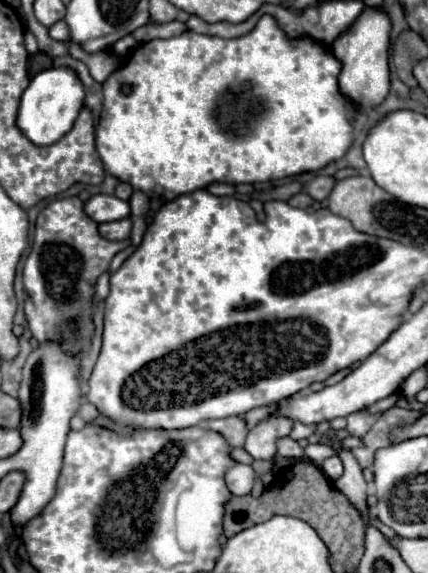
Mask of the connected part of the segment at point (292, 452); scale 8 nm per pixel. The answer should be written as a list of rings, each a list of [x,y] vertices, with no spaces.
[[[285,437],[285,439],[281,439],[281,443],[277,443],[277,455],[287,457],[287,459],[301,459],[303,449],[297,441],[293,441],[291,437]]]

